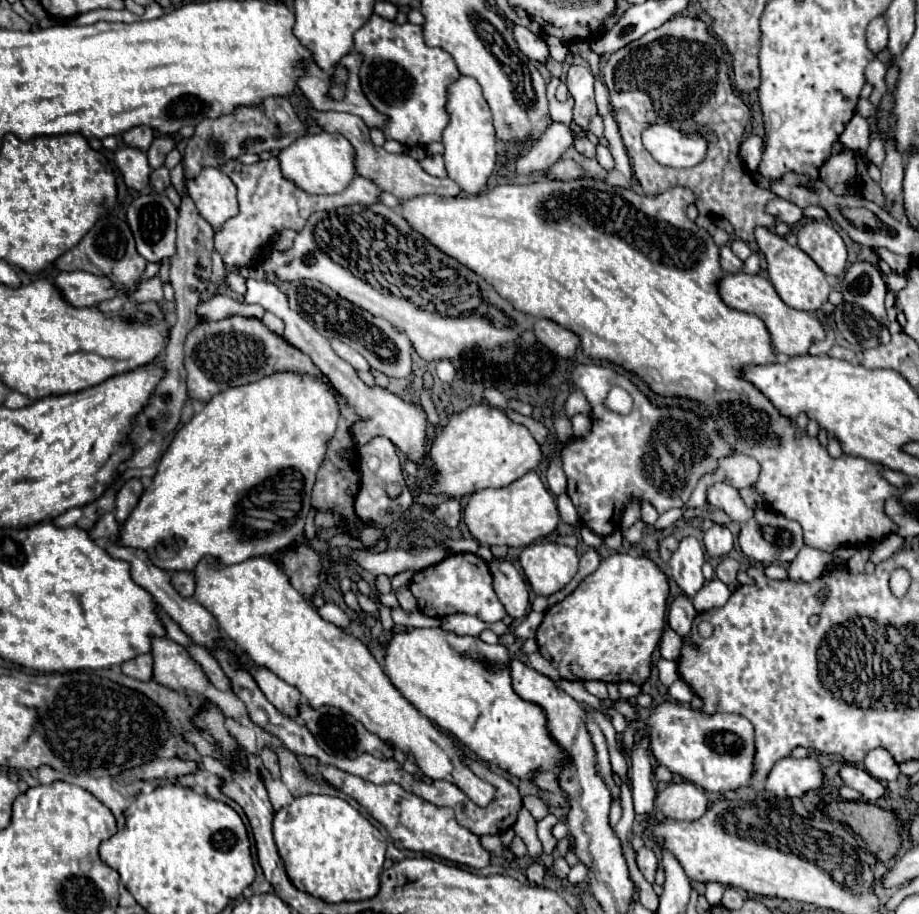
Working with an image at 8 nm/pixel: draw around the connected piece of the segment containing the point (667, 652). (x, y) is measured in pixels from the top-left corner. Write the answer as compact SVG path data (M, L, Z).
M665 629L663 635L661 635L661 643L659 643L659 653L663 659L669 659L669 661L677 661L679 655L681 655L681 637L673 631L673 629Z

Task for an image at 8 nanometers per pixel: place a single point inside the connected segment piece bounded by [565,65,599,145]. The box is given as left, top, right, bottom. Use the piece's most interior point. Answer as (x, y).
(580, 80)

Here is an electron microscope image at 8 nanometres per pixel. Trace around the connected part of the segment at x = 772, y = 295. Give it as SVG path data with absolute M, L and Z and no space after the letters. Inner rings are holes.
M729 273L717 281L717 291L725 305L745 311L745 313L753 313L765 323L765 327L771 335L771 345L773 345L775 353L785 353L789 357L805 355L813 343L825 339L825 329L823 329L821 321L807 311L797 311L797 309L791 309L789 305L785 305L781 301L781 297L777 295L773 283L769 279L765 279L763 275Z

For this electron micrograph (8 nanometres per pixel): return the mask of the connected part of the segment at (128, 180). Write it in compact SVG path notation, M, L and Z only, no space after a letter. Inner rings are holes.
M119 145L119 149L115 151L115 165L121 171L123 181L129 189L141 191L149 185L151 167L149 167L147 155L143 151Z

